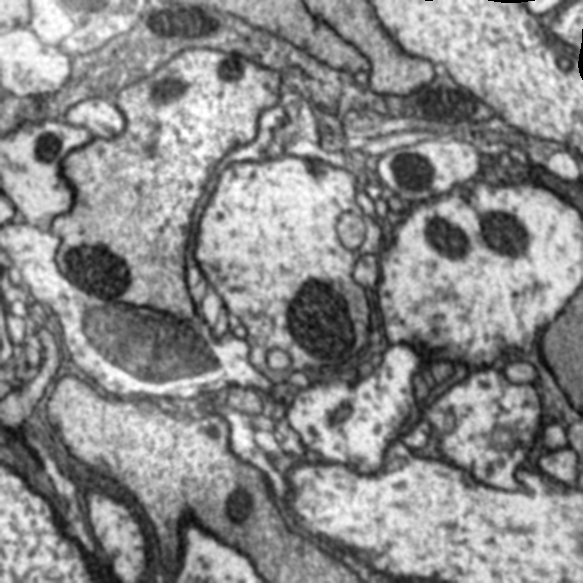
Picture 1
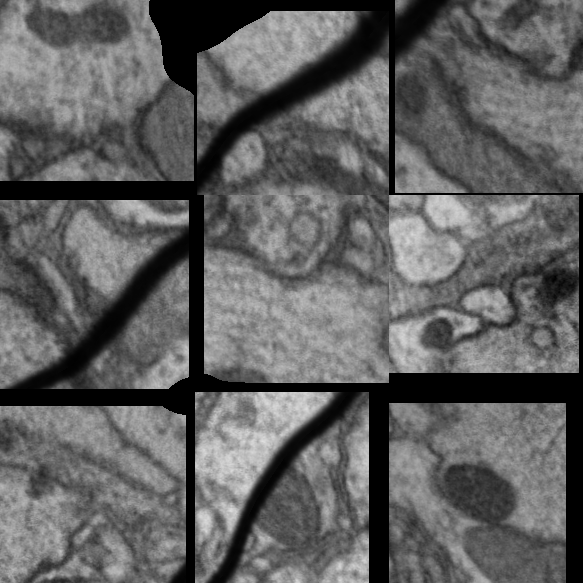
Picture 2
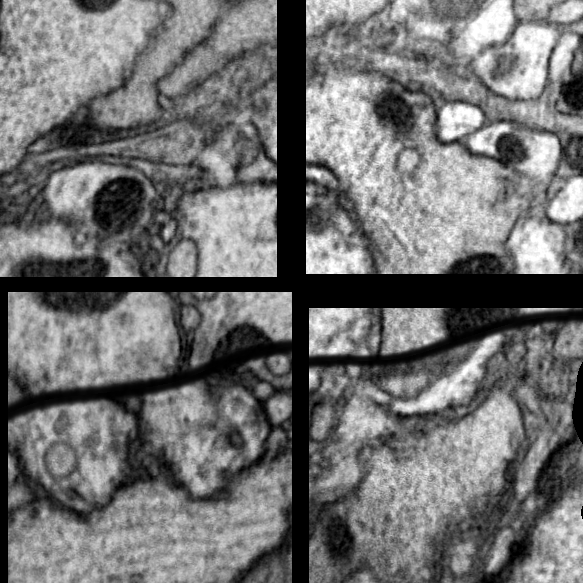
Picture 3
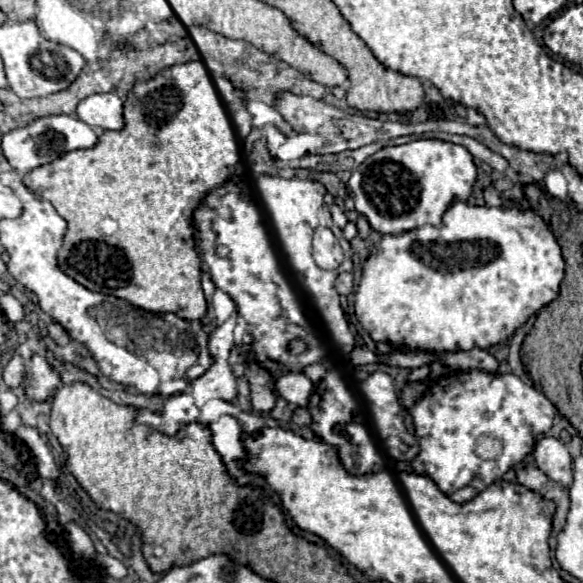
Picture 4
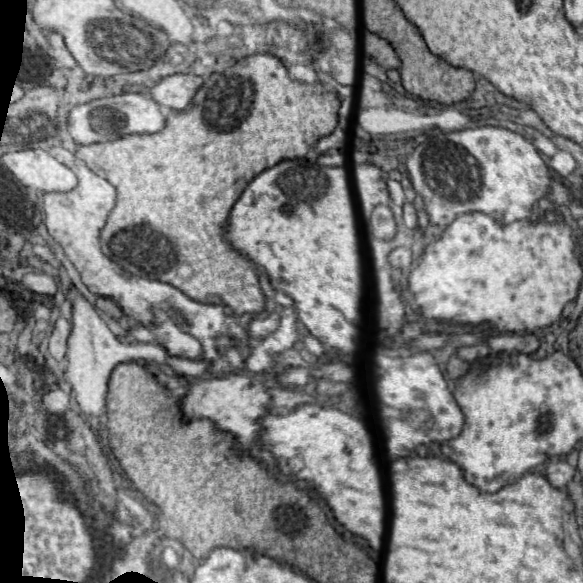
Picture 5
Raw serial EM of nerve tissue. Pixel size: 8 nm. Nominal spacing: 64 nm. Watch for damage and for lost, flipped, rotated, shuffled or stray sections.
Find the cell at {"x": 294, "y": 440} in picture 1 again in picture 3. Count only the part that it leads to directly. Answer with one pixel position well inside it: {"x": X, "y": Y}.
{"x": 277, "y": 439}

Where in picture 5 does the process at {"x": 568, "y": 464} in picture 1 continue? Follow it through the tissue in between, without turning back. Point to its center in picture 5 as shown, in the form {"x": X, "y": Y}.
{"x": 559, "y": 472}

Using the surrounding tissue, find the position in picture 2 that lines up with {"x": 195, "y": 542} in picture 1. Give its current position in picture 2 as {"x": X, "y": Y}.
{"x": 167, "y": 332}

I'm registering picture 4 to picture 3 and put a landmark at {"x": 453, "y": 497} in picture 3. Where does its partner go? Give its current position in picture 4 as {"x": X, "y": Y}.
{"x": 126, "y": 478}

